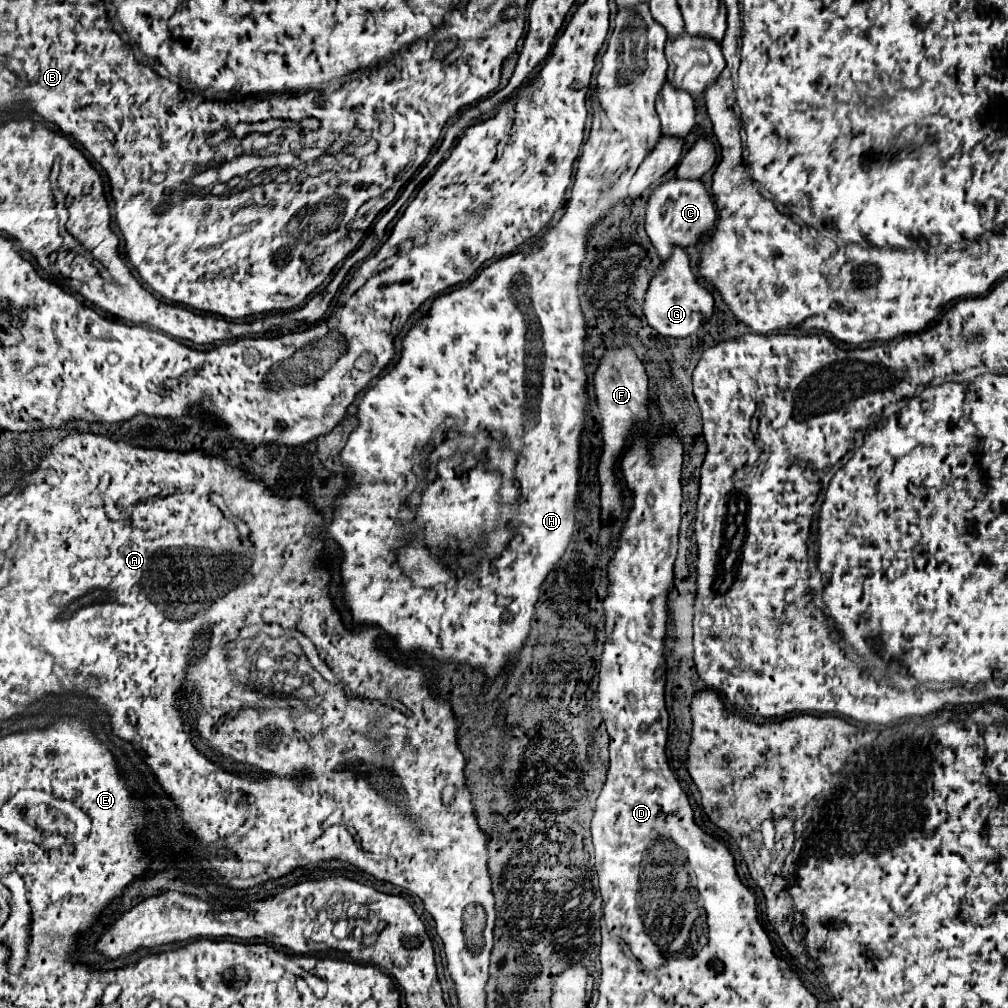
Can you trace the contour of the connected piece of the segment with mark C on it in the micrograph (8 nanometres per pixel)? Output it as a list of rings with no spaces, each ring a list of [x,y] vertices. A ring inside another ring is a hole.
[[[670,178],[650,194],[644,228],[660,258],[668,258],[668,252],[672,252],[674,246],[680,248],[696,246],[700,242],[700,236],[706,230],[712,230],[714,222],[716,222],[716,210],[702,180]]]

